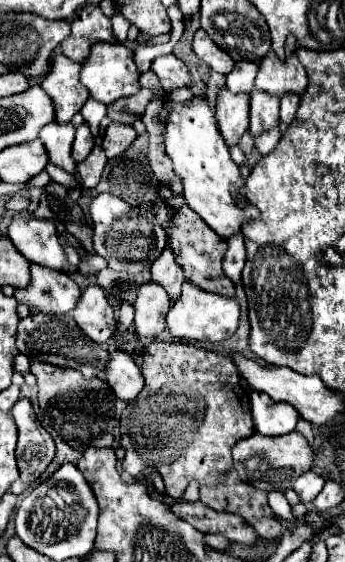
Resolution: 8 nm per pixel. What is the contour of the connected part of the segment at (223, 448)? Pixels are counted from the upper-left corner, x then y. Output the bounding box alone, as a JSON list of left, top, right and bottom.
[120,339,282,541]

